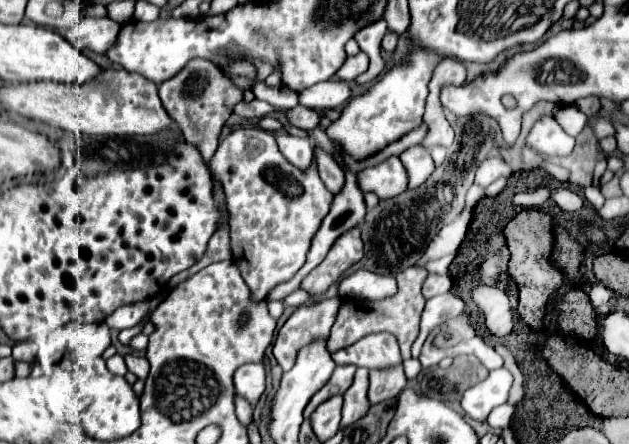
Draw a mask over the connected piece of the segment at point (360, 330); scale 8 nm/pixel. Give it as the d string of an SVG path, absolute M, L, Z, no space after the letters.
M412 266L404 272L398 272L395 278L398 284L398 292L384 300L366 300L362 302L366 308L348 308L348 300L342 300L342 306L338 310L338 318L332 326L330 338L328 338L328 350L336 352L340 348L346 348L360 338L374 334L374 332L392 332L400 344L402 358L410 358L410 346L418 336L418 324L420 324L420 312L424 310L424 296L422 296L422 282L426 280L428 270L420 266Z

